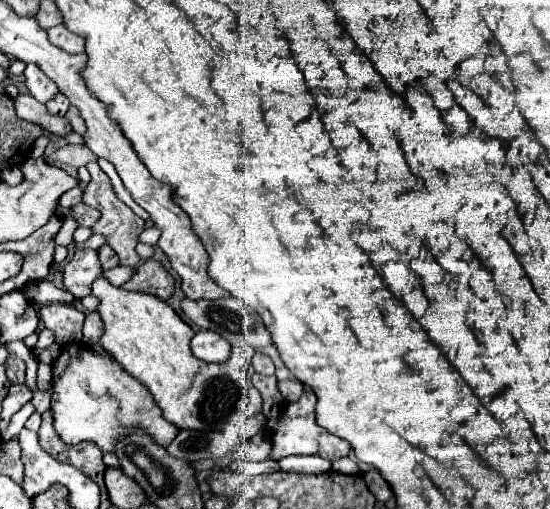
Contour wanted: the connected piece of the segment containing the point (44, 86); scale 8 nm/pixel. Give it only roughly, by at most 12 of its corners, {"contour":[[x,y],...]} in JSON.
{"contour":[[25,67],[25,85],[39,103],[59,93],[57,85],[37,69]]}

